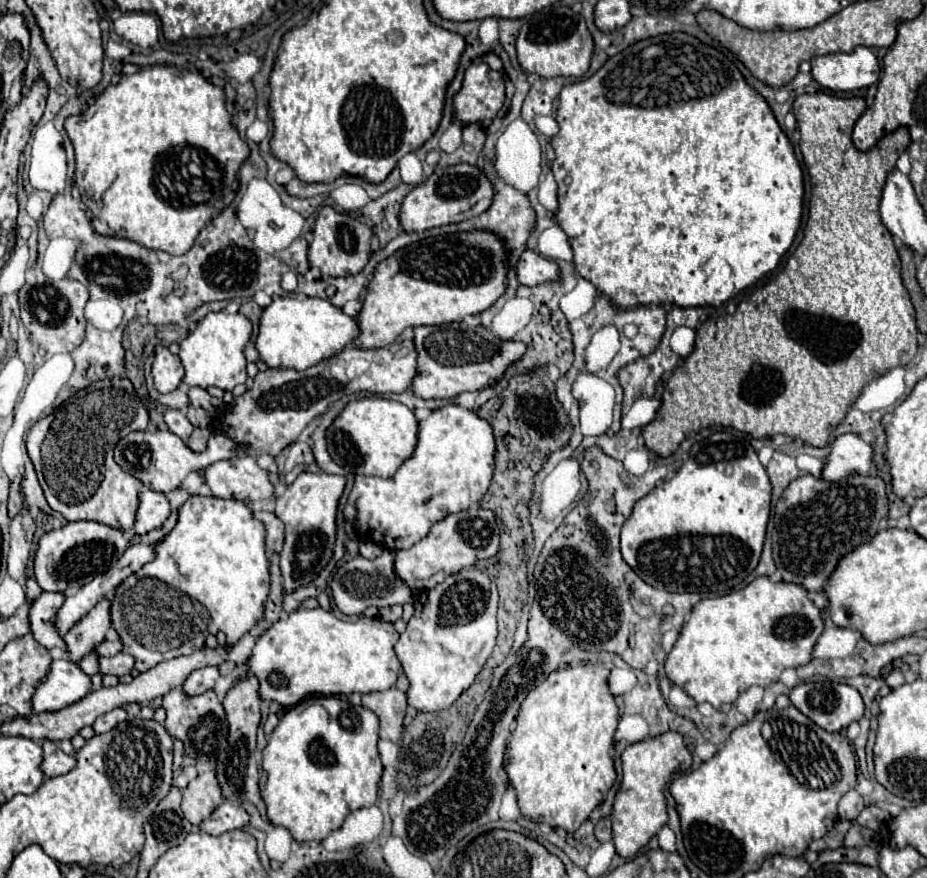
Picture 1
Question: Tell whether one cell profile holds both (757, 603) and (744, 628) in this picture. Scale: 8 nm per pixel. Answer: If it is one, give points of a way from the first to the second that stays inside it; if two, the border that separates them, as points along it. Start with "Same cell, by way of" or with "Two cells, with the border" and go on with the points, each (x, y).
Same cell, by way of (749, 616)

